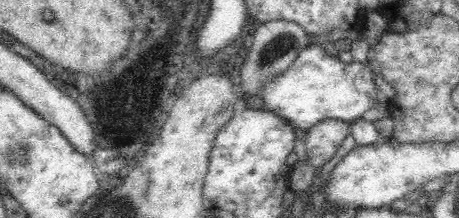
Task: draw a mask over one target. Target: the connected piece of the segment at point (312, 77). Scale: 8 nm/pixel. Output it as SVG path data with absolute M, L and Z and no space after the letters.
M309 43L306 48L301 48L298 58L293 60L293 65L284 73L271 79L262 89L258 106L264 107L279 116L295 128L303 130L311 129L317 122L325 118L335 118L346 123L351 123L371 108L379 104L377 96L377 85L375 84L374 73L366 62L343 62L335 55L326 54L321 46Z

